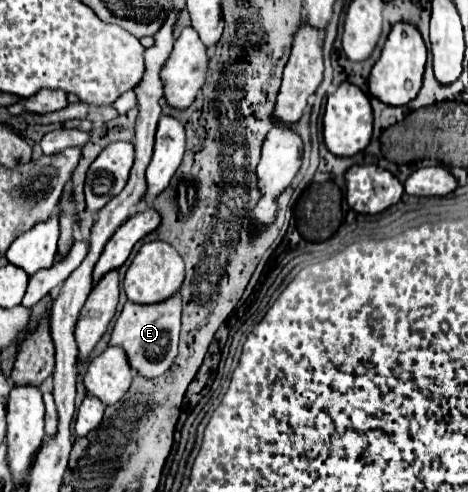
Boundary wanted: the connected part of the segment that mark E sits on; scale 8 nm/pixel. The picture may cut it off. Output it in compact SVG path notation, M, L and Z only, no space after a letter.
M176 294L174 298L168 298L166 302L148 304L148 306L126 302L120 316L116 318L108 346L120 346L126 352L130 368L134 368L146 380L158 378L166 374L176 360L180 312L182 312L180 294Z

